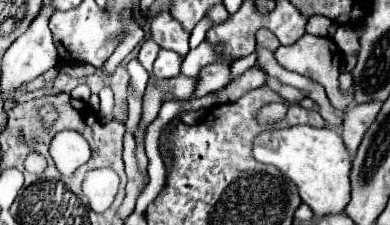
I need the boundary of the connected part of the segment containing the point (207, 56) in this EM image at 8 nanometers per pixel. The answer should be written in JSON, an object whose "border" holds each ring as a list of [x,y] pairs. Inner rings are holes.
{"border":[[[201,42],[195,50],[189,50],[189,54],[185,56],[185,60],[181,64],[181,74],[195,78],[199,74],[199,70],[211,62],[215,62],[215,52],[209,46],[209,42]]]}

